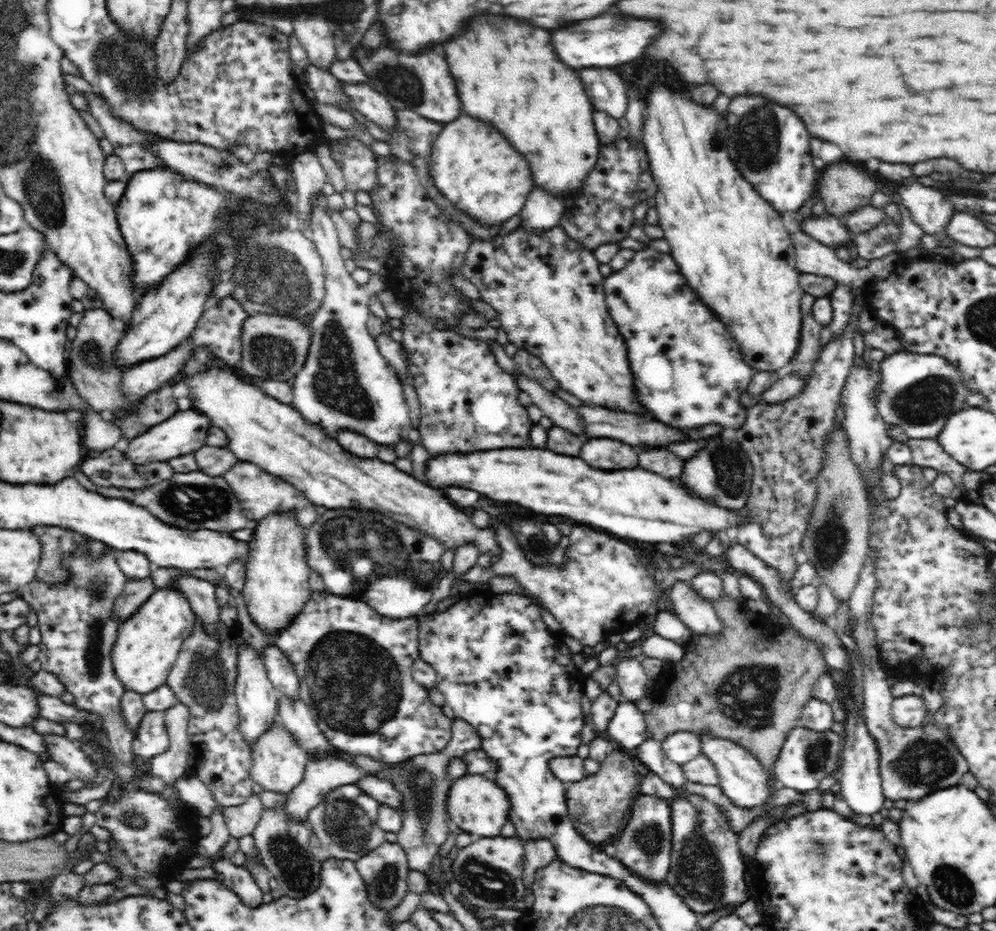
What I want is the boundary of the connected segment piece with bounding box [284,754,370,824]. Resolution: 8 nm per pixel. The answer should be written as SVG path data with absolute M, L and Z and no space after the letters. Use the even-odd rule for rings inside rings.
M330 754L330 756L324 756L324 758L320 758L320 760L318 758L316 758L316 760L310 760L310 762L306 764L304 778L302 778L300 784L288 794L288 798L284 802L287 818L304 824L308 813L318 804L322 803L334 788L357 784L364 776L370 776L370 772L360 770L360 766L356 766L354 762L346 760L344 756L332 756L332 754Z

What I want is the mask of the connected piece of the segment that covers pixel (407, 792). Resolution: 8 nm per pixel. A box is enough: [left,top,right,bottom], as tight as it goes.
[382,719,482,879]

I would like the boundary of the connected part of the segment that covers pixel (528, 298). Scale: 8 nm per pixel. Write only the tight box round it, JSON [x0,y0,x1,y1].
[461,224,640,410]

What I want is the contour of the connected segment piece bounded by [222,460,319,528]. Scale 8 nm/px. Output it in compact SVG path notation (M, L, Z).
M238 461L230 470L227 470L223 475L228 485L232 487L240 506L246 512L246 517L250 519L252 524L256 520L260 520L266 515L271 515L276 511L292 512L292 515L296 516L296 521L300 525L304 525L304 528L311 527L316 522L317 516L316 505L312 504L306 495L298 490L294 485L288 483L279 476L266 472L260 468L260 465L254 463Z

